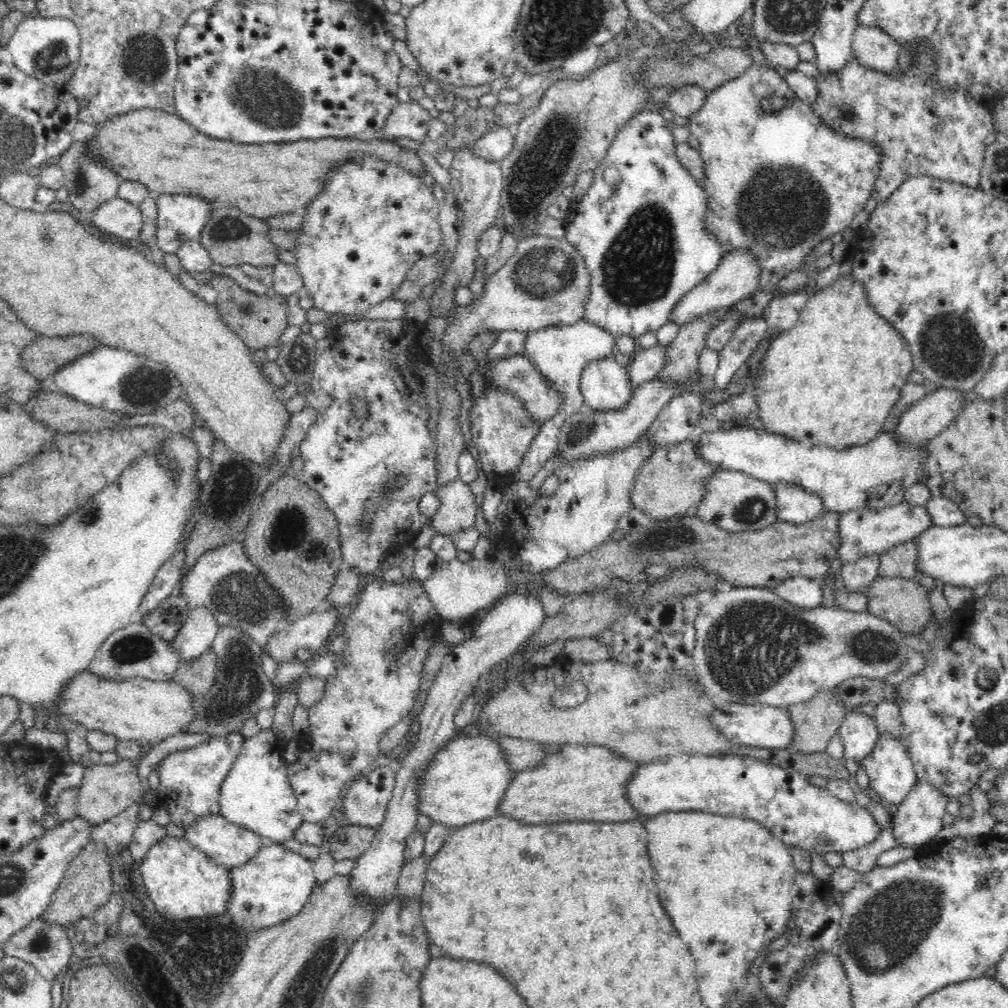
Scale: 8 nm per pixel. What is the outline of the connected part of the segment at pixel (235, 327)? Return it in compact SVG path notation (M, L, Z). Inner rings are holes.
M213 274L209 285L216 289L215 300L216 310L220 318L232 332L238 334L240 339L246 343L252 351L266 349L269 346L276 346L280 336L288 327L288 302L286 297L271 293L269 296L248 292L241 288L237 280L227 275Z

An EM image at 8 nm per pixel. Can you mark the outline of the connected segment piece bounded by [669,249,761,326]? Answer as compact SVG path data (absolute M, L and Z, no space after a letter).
M748 249L735 250L723 257L718 266L700 285L696 285L688 294L685 294L676 308L670 312L669 321L682 326L710 311L726 309L728 312L728 310L732 310L732 305L739 300L744 300L758 289L760 276L760 265L758 265L758 259L752 255L752 251Z

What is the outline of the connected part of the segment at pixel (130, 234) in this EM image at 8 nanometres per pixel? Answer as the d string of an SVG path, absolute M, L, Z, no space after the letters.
M116 196L95 210L91 223L125 244L139 239L142 213L139 206Z

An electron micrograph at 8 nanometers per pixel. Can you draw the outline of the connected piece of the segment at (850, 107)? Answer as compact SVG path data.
M921 45L919 48L913 50L915 52L912 55L912 61L905 73L894 71L893 73L882 73L874 70L866 69L866 67L860 65L856 58L850 63L846 64L846 67L835 74L830 74L828 77L819 75L816 80L818 81L818 100L812 104L814 113L818 114L820 120L824 121L826 125L832 129L836 129L837 132L848 136L849 138L862 138L867 142L878 146L880 153L882 153L882 160L880 160L880 174L876 178L874 188L872 188L872 198L875 198L878 202L890 198L890 195L903 183L907 178L916 176L933 176L938 179L945 179L950 182L958 182L960 184L972 187L978 187L984 162L984 155L986 148L992 146L996 140L998 140L1000 133L996 133L993 129L993 114L991 113L990 104L993 100L984 105L978 105L974 99L972 99L968 90L958 90L957 87L952 90L933 90L929 85L930 76L936 72L936 65L934 65L935 48L932 45Z

